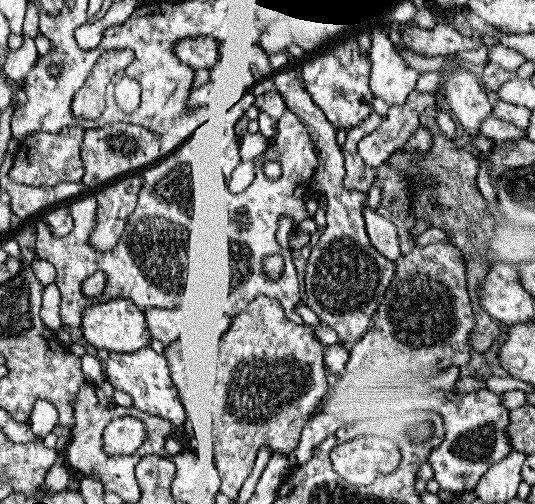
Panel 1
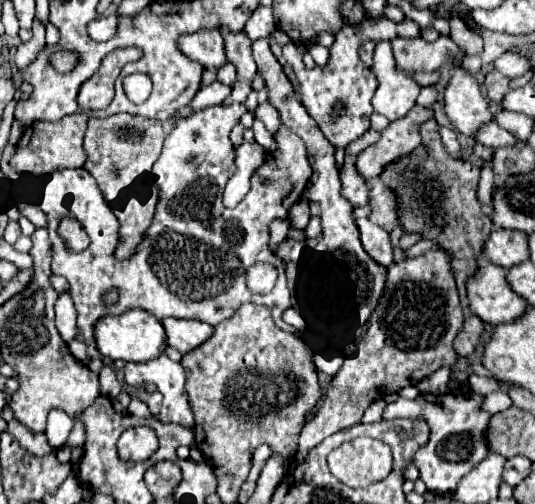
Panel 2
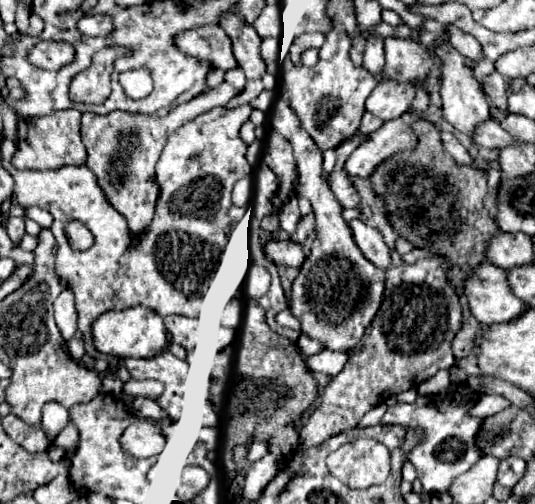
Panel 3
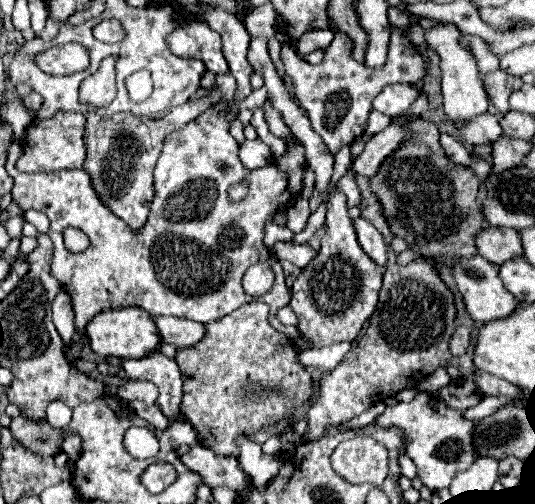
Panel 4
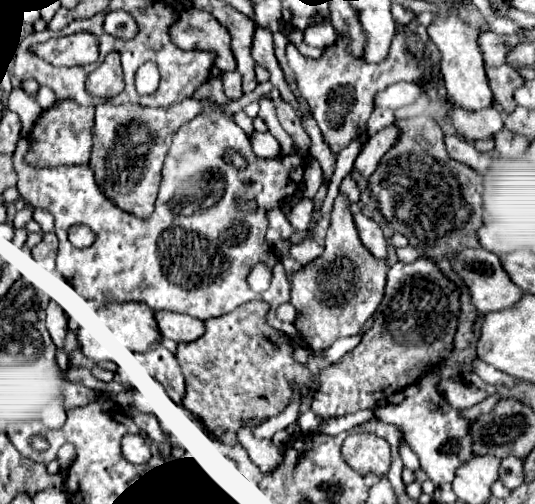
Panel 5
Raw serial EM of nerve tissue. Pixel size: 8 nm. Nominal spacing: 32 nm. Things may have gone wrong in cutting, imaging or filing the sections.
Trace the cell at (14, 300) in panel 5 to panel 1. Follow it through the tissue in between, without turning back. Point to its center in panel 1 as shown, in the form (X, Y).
(39, 368)

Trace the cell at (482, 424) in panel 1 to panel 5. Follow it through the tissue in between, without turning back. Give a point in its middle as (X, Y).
(436, 435)

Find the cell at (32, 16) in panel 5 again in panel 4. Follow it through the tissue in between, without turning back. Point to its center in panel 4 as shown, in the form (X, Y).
(21, 17)

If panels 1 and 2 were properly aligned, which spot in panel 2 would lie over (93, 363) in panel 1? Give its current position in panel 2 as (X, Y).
(109, 375)

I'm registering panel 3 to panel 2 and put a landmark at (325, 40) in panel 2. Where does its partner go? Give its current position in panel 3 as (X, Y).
(317, 41)

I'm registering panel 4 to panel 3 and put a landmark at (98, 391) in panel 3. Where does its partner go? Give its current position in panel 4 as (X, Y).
(98, 394)

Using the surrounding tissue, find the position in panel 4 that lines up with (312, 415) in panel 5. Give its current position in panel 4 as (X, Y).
(306, 421)

